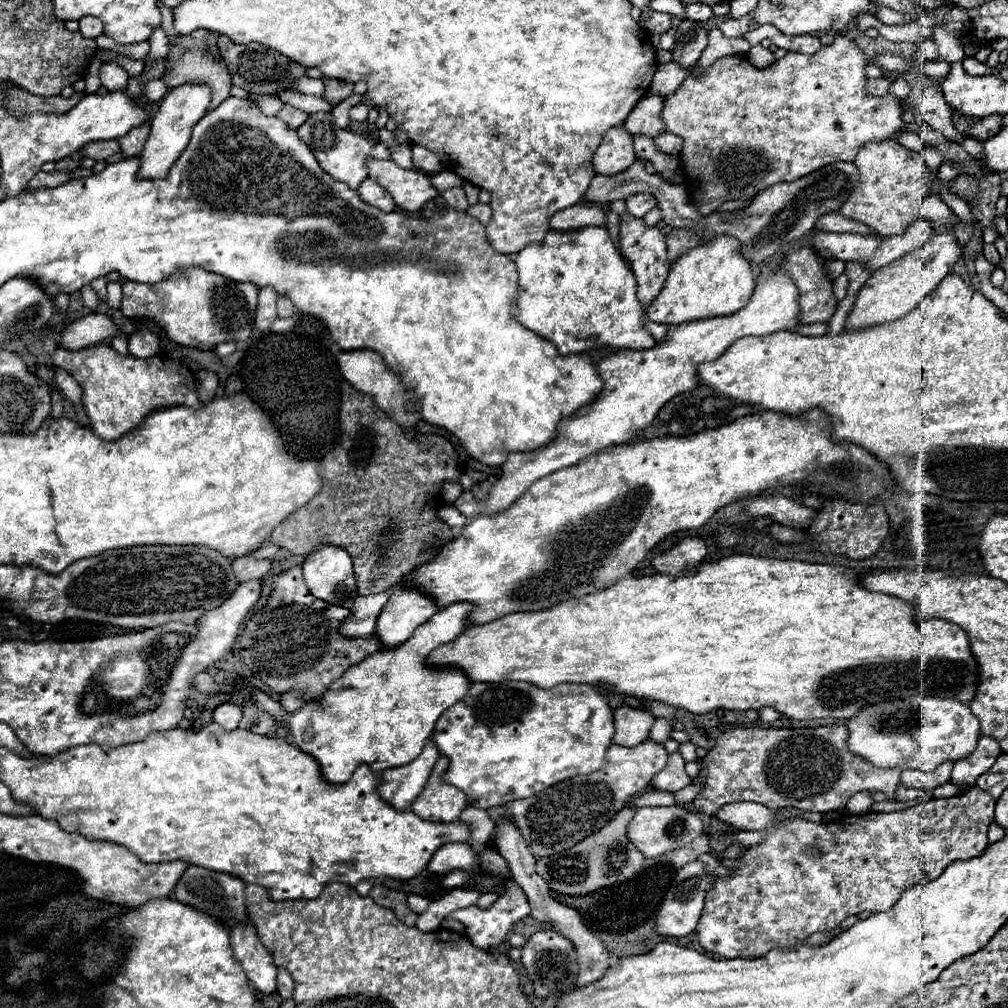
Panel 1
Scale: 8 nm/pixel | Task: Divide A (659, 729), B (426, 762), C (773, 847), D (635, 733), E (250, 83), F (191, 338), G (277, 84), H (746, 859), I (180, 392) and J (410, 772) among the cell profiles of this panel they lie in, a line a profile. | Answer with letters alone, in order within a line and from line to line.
A
B J
C H
D
E G
F
I

